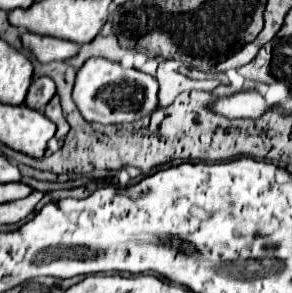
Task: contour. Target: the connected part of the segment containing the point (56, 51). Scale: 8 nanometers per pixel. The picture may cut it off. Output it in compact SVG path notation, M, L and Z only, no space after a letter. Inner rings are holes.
M23 32L21 40L37 56L41 64L47 64L53 60L69 60L77 56L77 50L79 50L79 44L75 42L53 38L53 36L39 36L31 32Z

